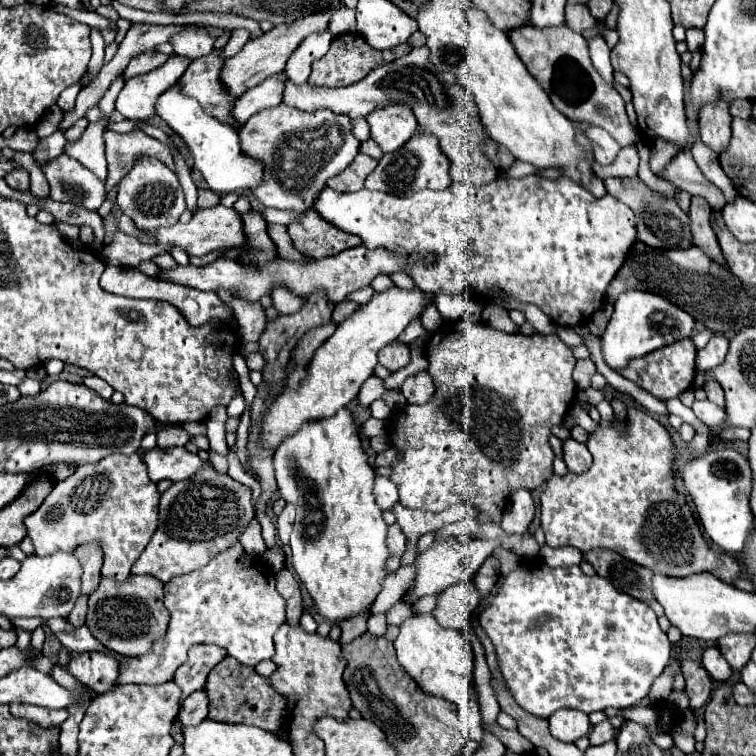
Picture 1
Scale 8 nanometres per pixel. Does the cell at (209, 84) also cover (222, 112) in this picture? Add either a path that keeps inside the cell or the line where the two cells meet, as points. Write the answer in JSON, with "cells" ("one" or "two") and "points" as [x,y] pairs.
{"cells":"one","points":[[220,97]]}

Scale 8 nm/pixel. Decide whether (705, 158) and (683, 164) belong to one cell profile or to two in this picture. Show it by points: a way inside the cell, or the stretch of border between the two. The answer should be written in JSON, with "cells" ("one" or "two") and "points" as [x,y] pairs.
{"cells":"two","points":[[689,147],[699,169],[713,185],[720,187],[721,191],[724,192],[726,204]]}

